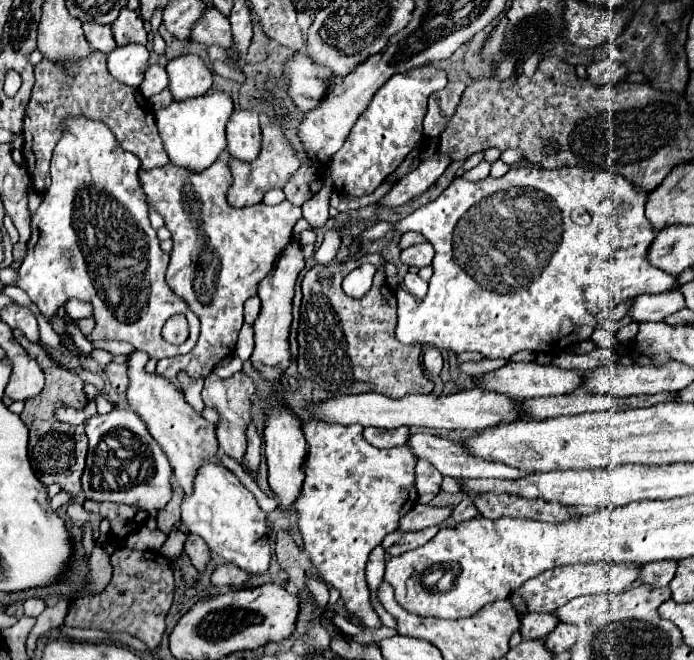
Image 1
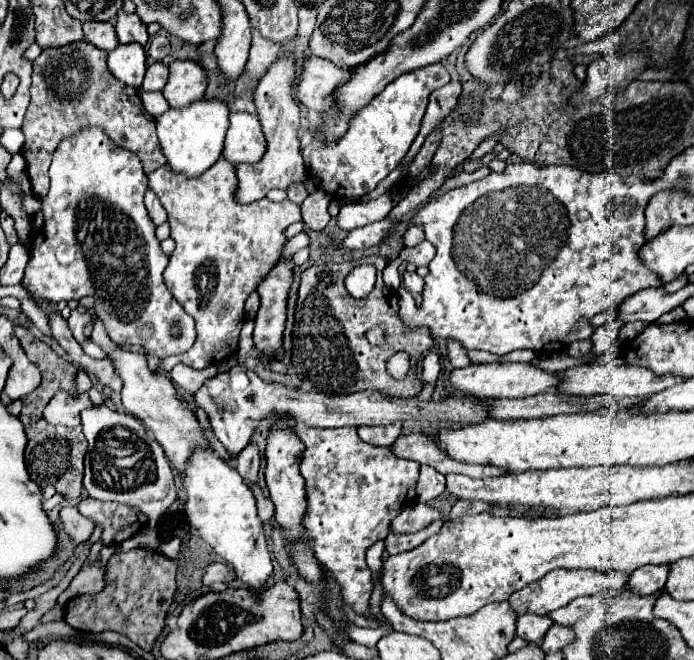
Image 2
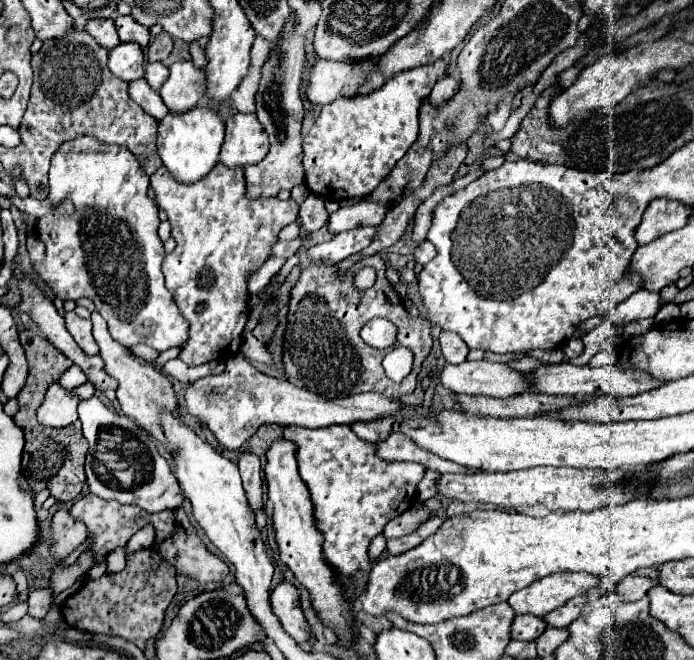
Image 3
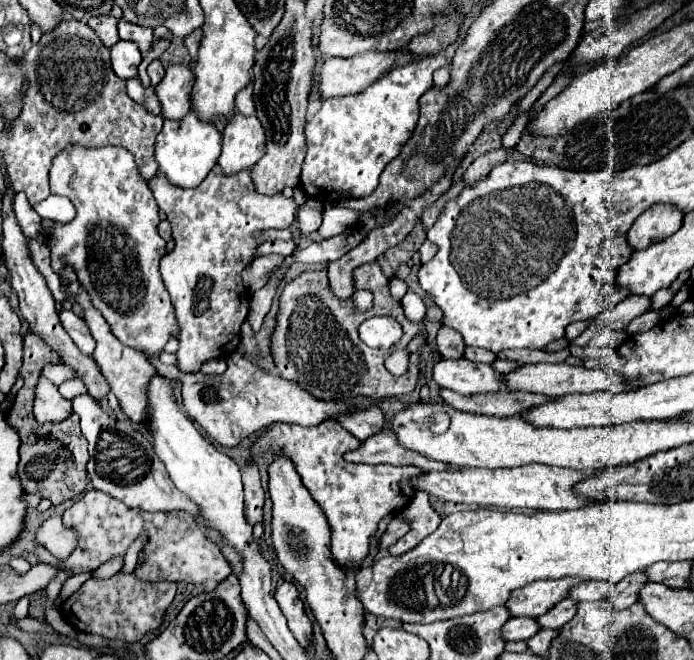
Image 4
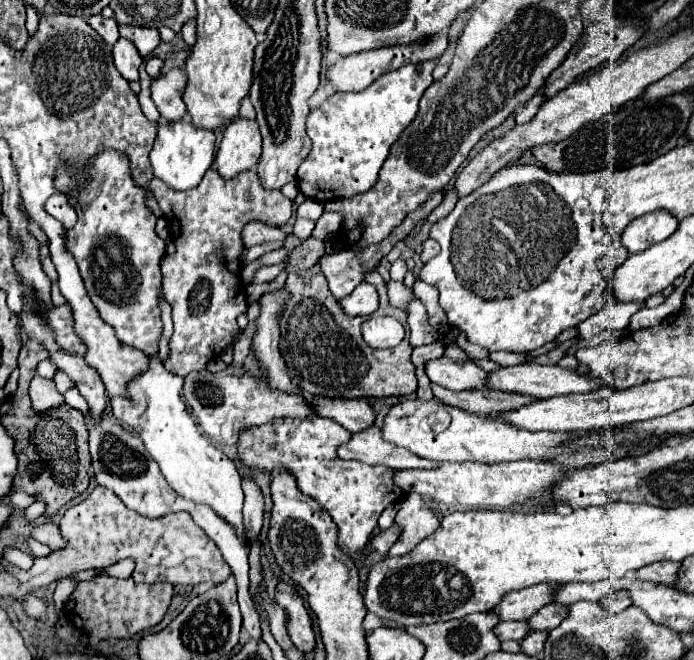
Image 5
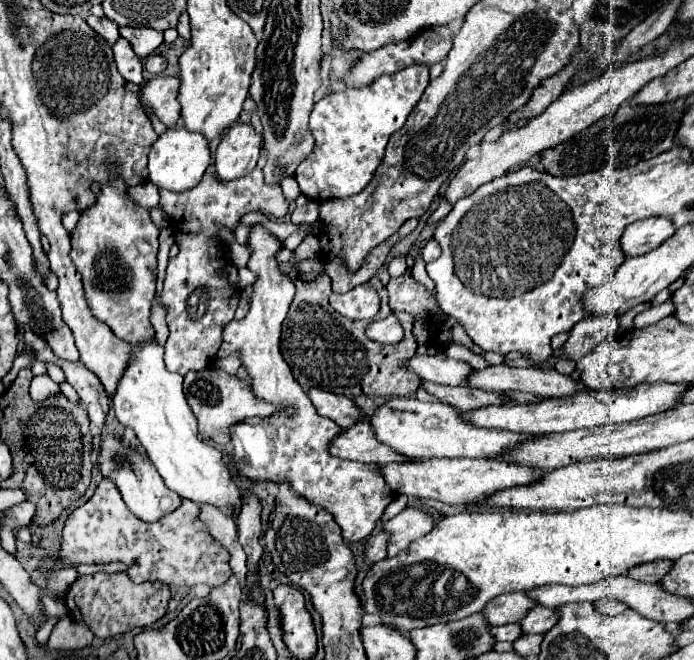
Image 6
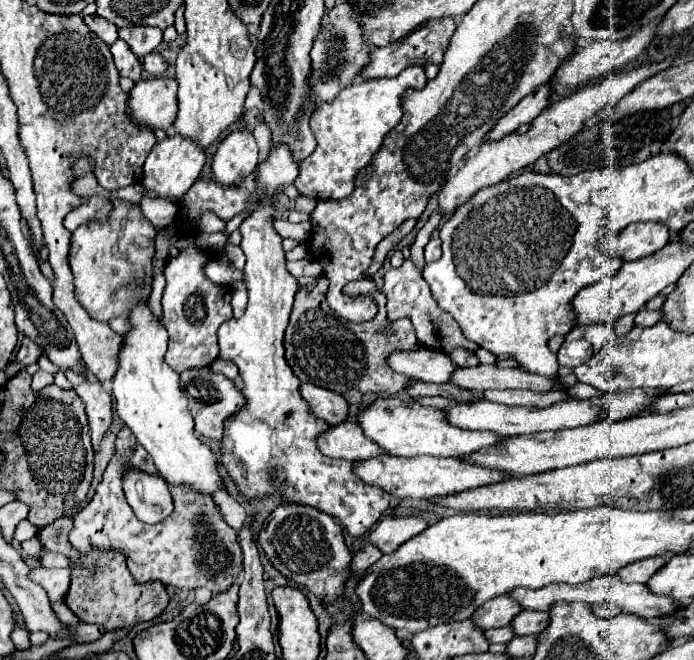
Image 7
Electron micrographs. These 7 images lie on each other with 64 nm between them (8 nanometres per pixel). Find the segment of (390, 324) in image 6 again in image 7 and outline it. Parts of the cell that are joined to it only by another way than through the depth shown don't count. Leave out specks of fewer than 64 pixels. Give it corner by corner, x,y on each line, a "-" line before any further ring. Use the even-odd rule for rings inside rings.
406,258
402,266
398,268
390,268
384,276
384,286
382,292
386,294
386,308
388,308
388,320
396,320
396,318
410,318
418,336
418,342
426,348
432,348
436,352
444,352
446,356
450,356
456,348
466,348
470,352
474,352
478,346
472,344
472,340
464,338
460,332
460,326
456,324
456,320
452,316
448,316
446,312
442,312
438,308
438,304
432,300
430,288
426,284
426,280
422,278
418,266
414,264
412,258

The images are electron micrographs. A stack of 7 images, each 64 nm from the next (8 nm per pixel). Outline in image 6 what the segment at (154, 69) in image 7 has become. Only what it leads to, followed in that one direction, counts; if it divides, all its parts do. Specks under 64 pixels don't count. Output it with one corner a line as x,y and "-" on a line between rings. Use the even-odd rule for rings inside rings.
160,54
148,56
146,62
144,62
144,66
146,66
146,70
148,70
150,74
160,74
160,72
166,70
166,62
164,62
164,58
162,58

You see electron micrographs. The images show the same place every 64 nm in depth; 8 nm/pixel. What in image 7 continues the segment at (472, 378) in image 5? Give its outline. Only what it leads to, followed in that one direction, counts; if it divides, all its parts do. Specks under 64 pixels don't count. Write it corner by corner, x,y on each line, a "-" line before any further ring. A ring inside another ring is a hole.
424,346
406,352
394,350
392,354
388,354
386,364
394,372
404,374
408,378
422,382
440,382
440,384
448,382
452,370
456,368
456,364
448,356
436,350
428,350

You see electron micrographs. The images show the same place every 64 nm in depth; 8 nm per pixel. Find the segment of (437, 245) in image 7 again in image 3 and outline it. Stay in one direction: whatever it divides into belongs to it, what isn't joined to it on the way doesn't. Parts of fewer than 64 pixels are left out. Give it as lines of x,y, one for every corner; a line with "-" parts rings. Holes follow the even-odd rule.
424,240
424,242
414,250
414,258
416,258
416,262
420,262
420,264
428,264
434,256
436,256
436,248
434,248
434,244
428,242
428,240

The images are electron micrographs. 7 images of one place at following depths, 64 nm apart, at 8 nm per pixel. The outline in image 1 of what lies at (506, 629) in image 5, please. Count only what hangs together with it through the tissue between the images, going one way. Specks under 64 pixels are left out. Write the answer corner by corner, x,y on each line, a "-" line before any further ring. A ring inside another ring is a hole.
524,614
520,620
520,634
526,640
542,640
556,624
558,620
554,614

